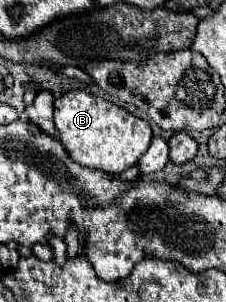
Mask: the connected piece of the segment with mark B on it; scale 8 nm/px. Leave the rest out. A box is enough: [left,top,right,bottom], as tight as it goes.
[55,90,153,174]

